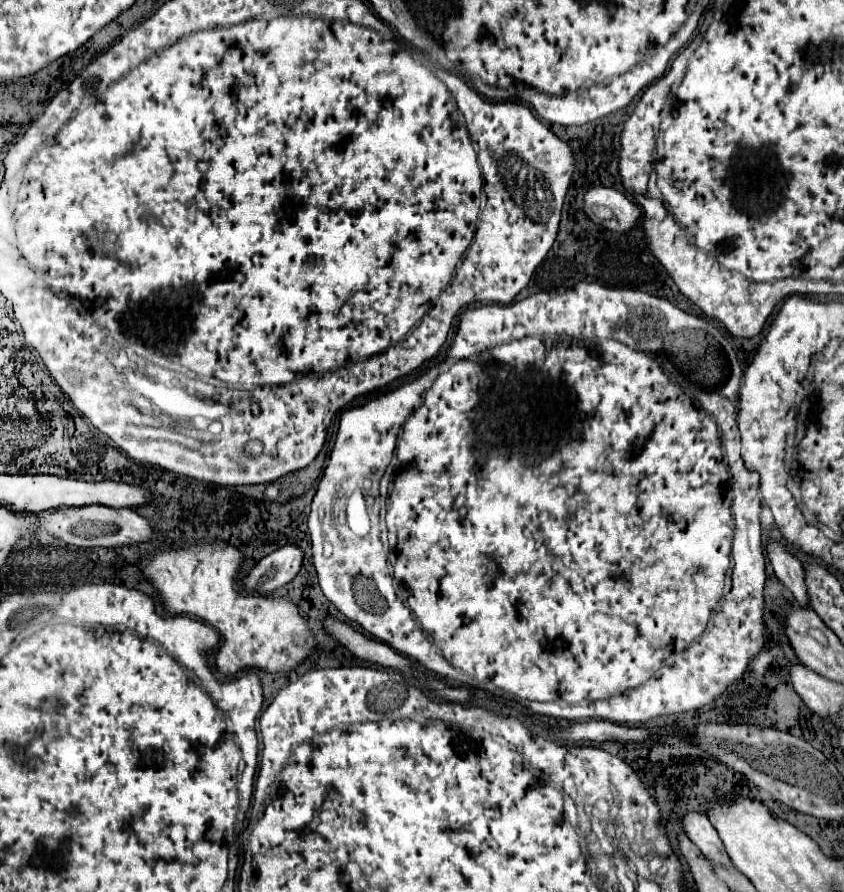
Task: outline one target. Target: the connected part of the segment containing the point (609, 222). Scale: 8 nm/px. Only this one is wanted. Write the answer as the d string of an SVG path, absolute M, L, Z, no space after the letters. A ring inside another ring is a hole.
M602 185L586 191L584 213L594 223L622 233L630 231L640 219L640 209L628 201L624 193Z

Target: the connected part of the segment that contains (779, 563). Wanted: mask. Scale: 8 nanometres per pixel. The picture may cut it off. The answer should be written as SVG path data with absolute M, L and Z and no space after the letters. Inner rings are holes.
M768 539L766 543L766 555L774 567L776 577L792 591L796 601L800 605L808 605L806 597L806 585L804 585L804 573L802 573L802 563L778 541Z

